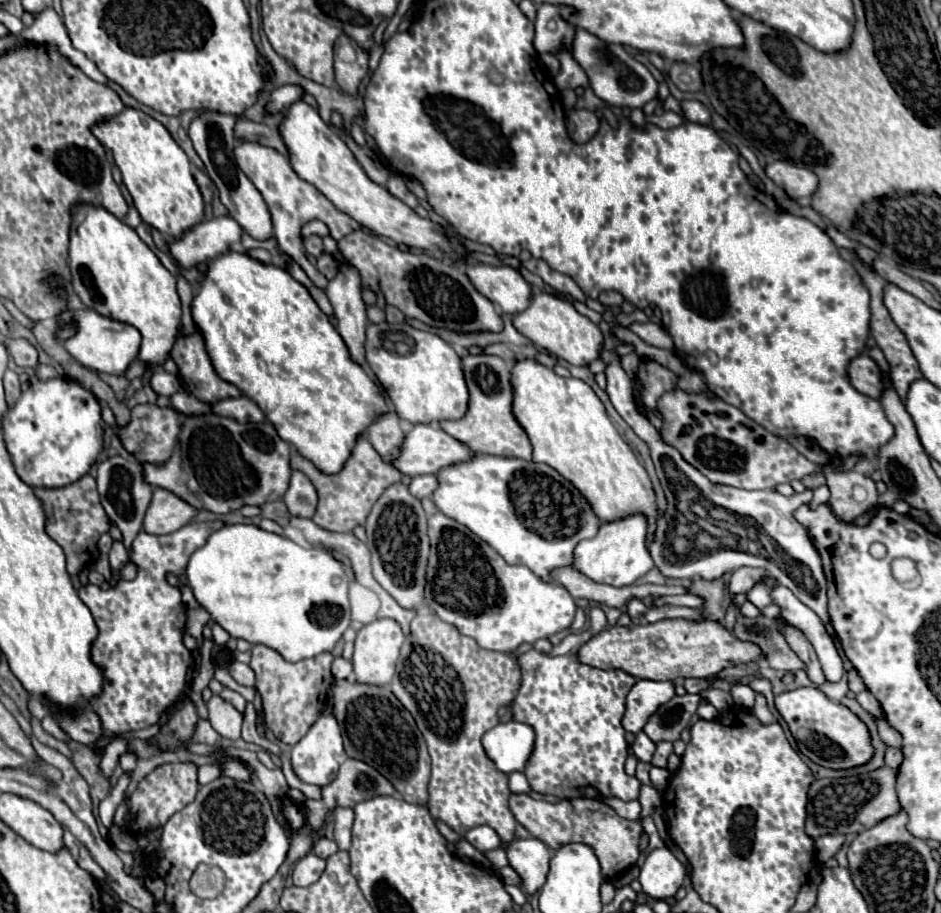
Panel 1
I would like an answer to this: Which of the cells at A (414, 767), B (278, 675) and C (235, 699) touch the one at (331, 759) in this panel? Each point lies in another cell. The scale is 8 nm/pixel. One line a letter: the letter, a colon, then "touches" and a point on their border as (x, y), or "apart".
A: touches (340, 730)
B: touches (311, 726)
C: apart

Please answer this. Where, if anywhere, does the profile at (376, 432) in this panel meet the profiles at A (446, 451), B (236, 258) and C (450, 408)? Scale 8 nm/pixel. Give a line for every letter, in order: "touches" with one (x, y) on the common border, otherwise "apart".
A: touches (400, 449)
B: touches (376, 420)
C: touches (396, 414)

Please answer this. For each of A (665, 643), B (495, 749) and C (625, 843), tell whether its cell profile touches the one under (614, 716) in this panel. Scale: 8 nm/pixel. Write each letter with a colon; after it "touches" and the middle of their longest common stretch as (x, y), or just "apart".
A: touches (603, 668)
B: touches (533, 740)
C: touches (580, 797)

